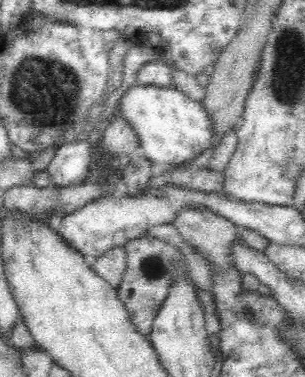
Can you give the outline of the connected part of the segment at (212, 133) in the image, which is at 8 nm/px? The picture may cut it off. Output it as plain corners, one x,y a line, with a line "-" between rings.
137,85
119,101
120,114
126,114
128,122
138,129
140,152
150,162
164,164
168,168
182,168
200,164
202,158
214,158
220,139
209,110
178,88
156,88

